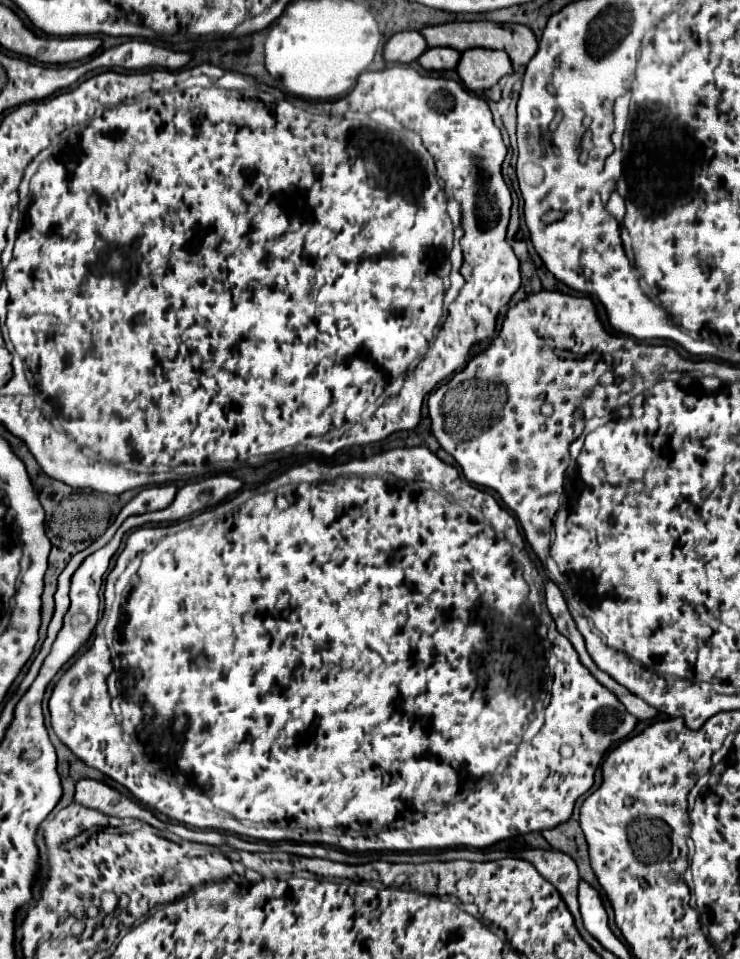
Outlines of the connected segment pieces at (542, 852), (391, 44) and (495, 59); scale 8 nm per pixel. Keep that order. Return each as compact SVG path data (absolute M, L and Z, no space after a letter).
M524 849L522 851L522 859L526 859L528 863L532 863L536 867L536 871L556 887L556 891L560 893L560 897L564 899L564 903L568 905L572 917L574 917L574 925L580 931L582 937L588 935L588 931L582 925L582 917L578 913L578 883L580 883L580 875L578 875L578 867L576 863L560 851L554 849Z
M400 31L386 41L384 59L388 63L412 63L424 51L424 37L418 31Z
M474 47L474 49L468 49L468 51L462 53L456 71L458 71L462 83L464 83L470 91L486 91L486 89L490 89L492 85L496 85L500 77L512 73L512 63L510 63L510 57L508 57L504 51Z

